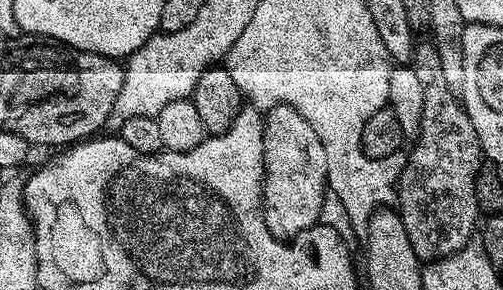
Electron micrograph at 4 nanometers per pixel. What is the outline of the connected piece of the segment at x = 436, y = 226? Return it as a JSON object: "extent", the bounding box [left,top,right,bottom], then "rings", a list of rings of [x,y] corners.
{"extent":[396,40,484,263],"rings":[[[425,40],[415,44],[412,58],[413,69],[424,89],[423,114],[420,115],[419,133],[414,145],[418,146],[411,151],[410,158],[405,158],[402,173],[398,177],[396,212],[404,223],[404,231],[408,231],[408,243],[412,243],[412,251],[416,251],[419,261],[429,263],[463,249],[475,236],[476,224],[480,219],[476,203],[476,175],[484,163],[484,154],[478,142],[476,127],[472,127],[472,119],[468,119],[459,94],[454,93],[444,79],[440,55],[433,40]]]}

